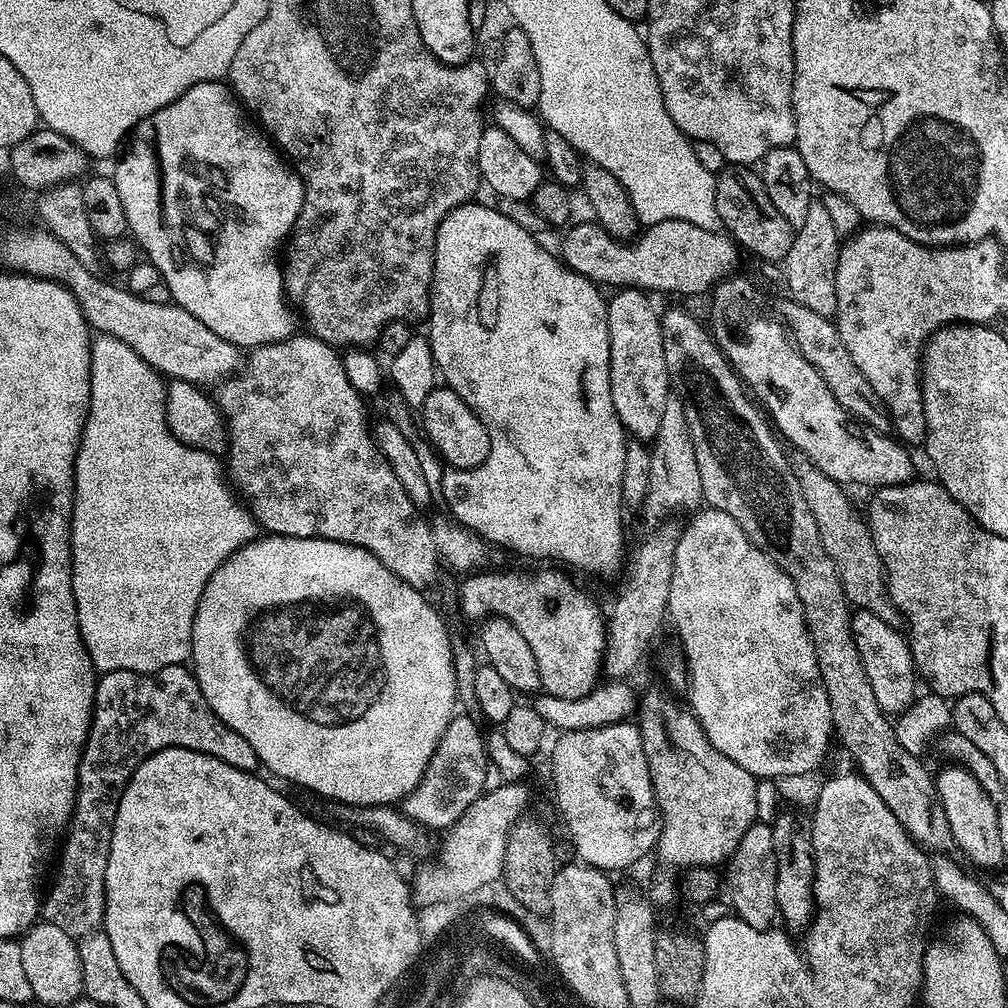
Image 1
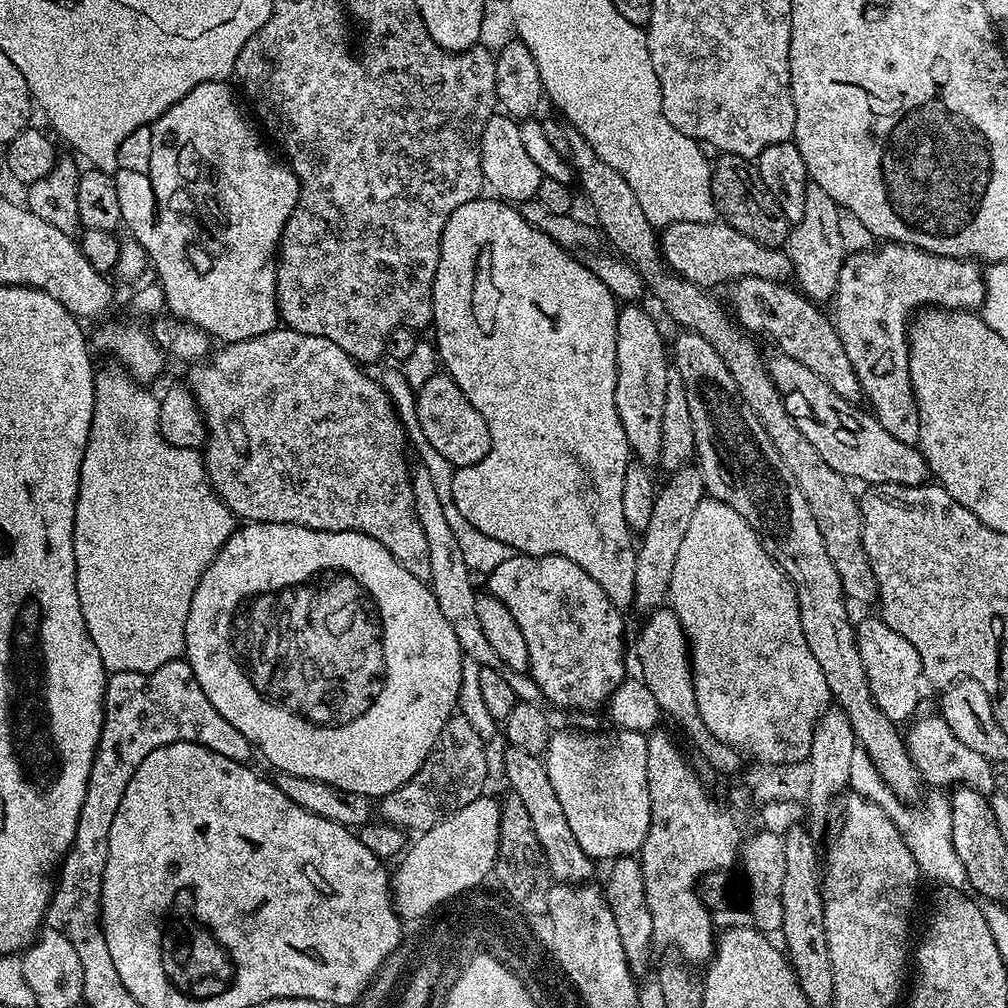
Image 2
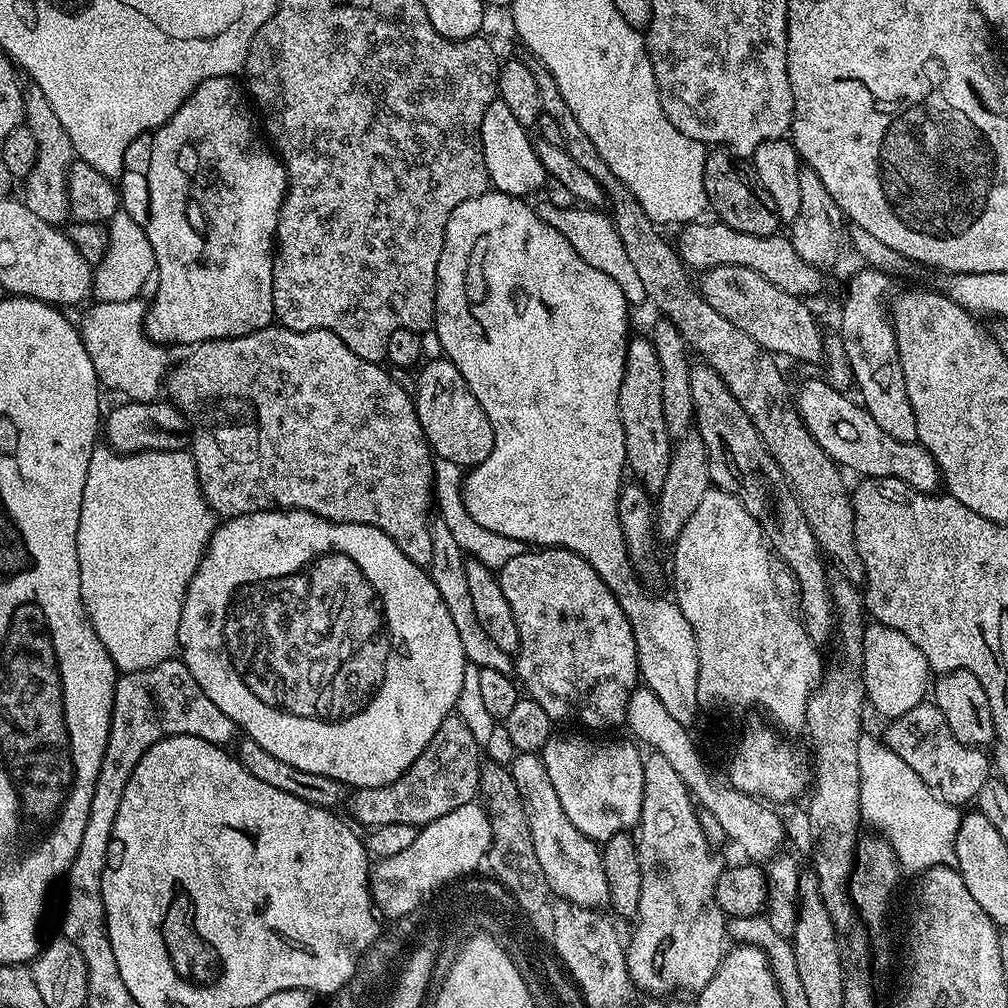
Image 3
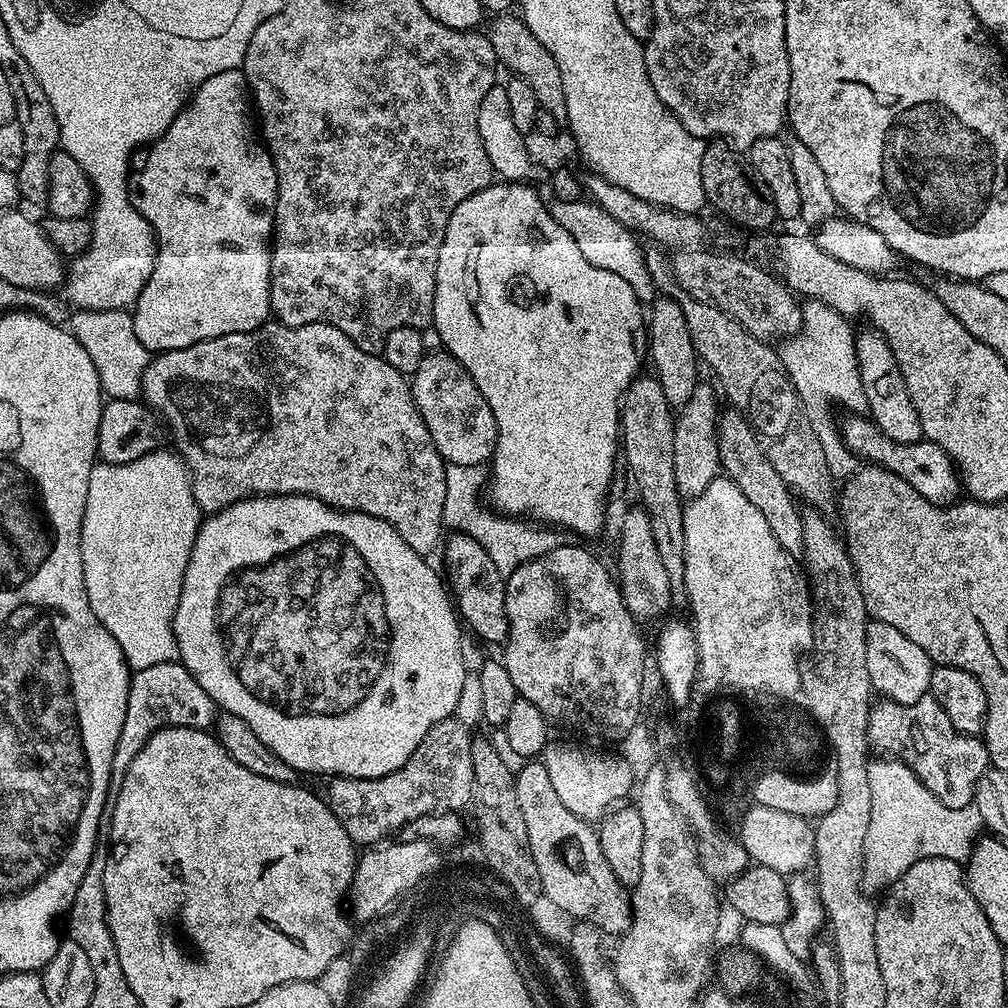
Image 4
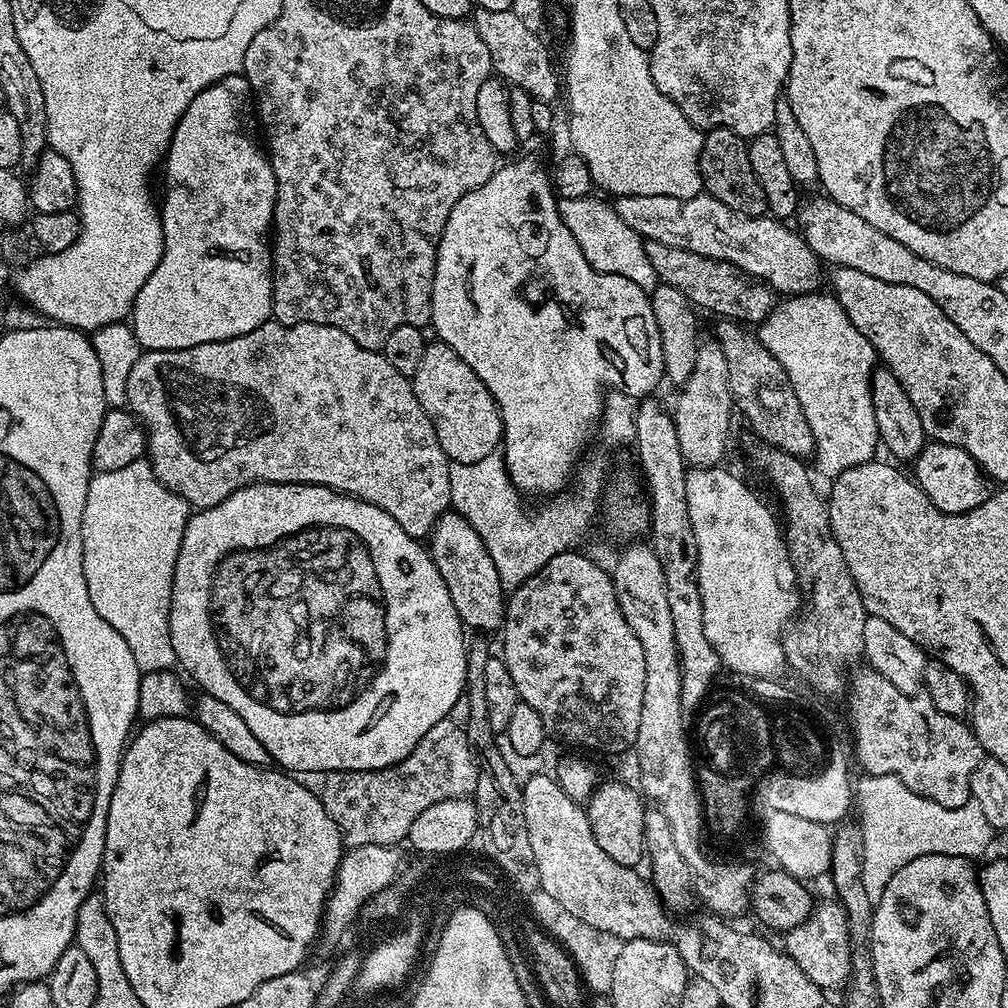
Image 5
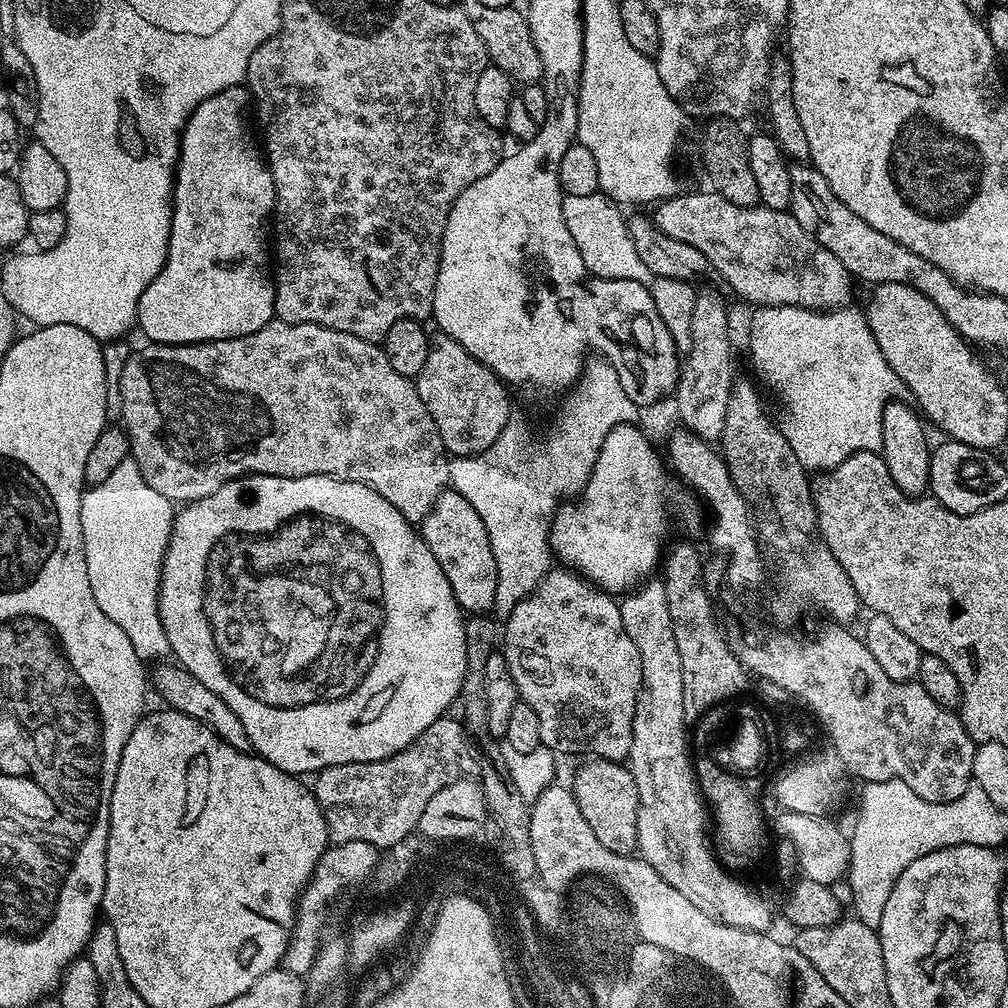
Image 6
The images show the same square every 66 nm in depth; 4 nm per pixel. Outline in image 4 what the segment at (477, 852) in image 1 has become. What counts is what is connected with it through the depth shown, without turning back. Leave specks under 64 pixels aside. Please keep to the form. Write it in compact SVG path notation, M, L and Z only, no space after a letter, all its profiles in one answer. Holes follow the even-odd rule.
M430 841L388 842L383 846L372 846L368 852L356 861L354 878L350 889L350 912L357 916L357 921L367 922L375 917L385 915L388 908L395 905L398 894L404 894L405 888L423 876L428 869L442 866L441 849ZM394 843L394 844L392 844ZM385 847L385 848L384 848Z

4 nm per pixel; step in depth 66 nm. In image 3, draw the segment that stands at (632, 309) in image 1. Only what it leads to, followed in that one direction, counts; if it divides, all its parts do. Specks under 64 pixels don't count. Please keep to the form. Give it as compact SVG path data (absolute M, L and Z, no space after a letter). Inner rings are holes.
M633 335L628 341L626 370L618 390L618 410L626 442L627 467L643 488L656 494L666 480L674 440L666 430L666 418L662 414L662 366L658 366L658 354L647 335Z

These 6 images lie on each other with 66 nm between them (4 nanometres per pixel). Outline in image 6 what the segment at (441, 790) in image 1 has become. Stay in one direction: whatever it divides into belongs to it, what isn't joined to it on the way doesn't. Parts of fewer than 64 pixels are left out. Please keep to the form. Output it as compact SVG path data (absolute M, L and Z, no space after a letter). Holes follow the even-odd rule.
M447 718L435 720L410 746L403 748L390 758L382 758L378 762L350 762L338 766L326 766L315 773L314 791L316 801L324 815L328 827L329 841L370 842L377 850L385 850L413 835L422 818L422 810L429 805L430 798L443 787L460 777L475 777L480 771L476 754L472 751L472 742L464 731L463 723Z

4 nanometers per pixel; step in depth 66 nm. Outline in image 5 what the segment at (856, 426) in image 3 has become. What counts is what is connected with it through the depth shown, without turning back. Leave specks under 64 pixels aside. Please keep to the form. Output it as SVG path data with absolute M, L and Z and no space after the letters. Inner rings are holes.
M925 443L924 448L917 454L914 467L916 484L930 498L930 502L946 514L958 514L974 510L982 506L993 494L994 484L987 474L980 469L980 464L966 454L958 446L949 444Z

